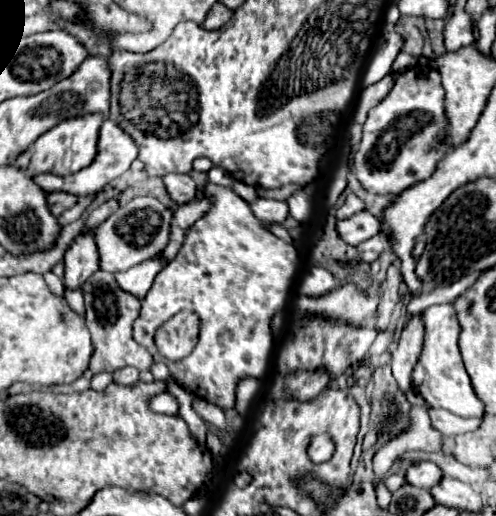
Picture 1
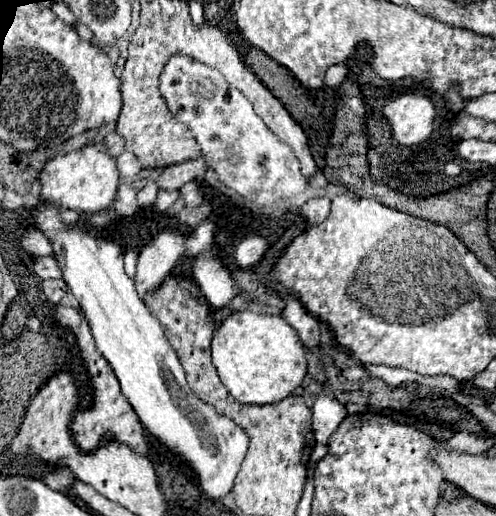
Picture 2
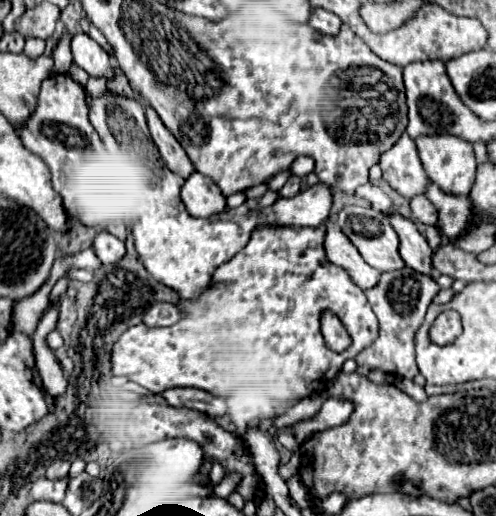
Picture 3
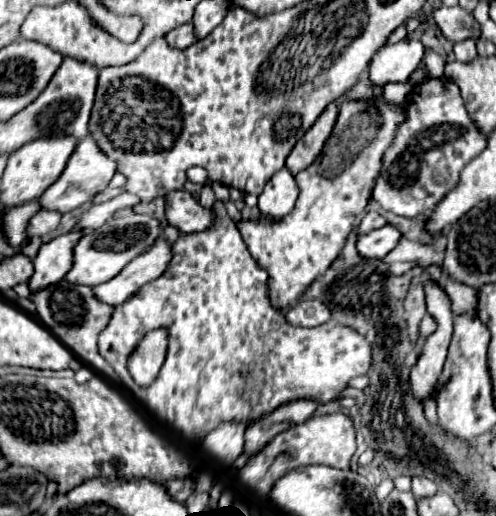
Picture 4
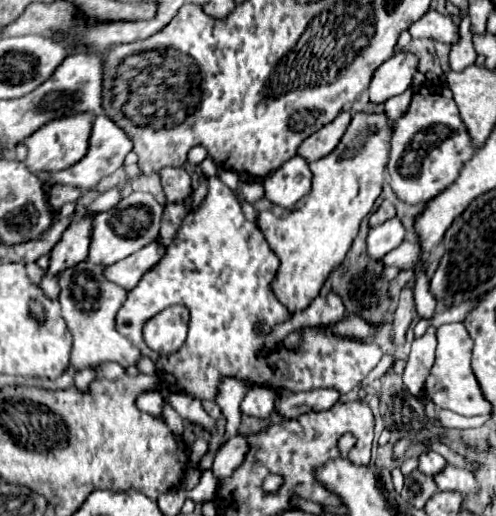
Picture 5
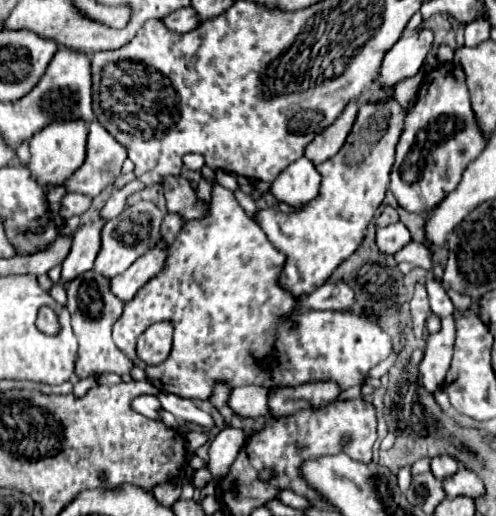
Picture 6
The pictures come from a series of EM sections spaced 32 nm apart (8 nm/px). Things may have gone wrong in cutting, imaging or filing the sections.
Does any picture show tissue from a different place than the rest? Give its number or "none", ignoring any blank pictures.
2

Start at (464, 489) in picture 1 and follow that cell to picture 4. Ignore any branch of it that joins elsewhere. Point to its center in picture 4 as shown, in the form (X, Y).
(440, 506)

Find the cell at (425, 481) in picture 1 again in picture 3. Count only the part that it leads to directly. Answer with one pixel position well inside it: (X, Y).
(54, 471)

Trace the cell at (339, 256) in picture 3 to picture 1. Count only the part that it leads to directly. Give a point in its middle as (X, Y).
(137, 281)

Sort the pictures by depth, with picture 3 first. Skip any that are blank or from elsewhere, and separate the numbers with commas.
3, 4, 6, 5, 1

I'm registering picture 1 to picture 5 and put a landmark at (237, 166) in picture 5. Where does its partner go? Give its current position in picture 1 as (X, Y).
(249, 179)

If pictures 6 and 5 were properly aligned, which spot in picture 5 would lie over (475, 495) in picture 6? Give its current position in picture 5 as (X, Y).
(462, 486)

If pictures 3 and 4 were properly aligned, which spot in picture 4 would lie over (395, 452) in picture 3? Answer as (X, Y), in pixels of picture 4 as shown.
(117, 434)

